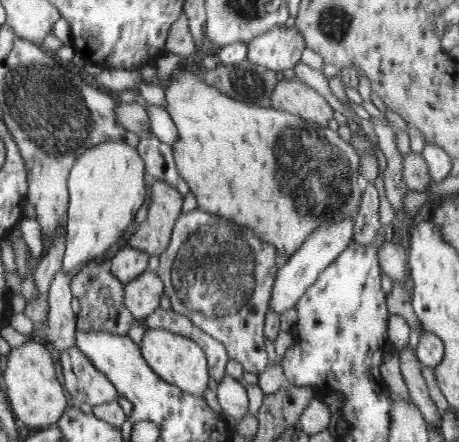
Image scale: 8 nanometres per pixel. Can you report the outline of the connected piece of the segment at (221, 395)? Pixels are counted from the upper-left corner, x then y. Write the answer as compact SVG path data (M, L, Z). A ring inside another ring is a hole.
M227 373L222 376L217 387L218 402L222 412L240 421L248 410L248 395L240 381Z

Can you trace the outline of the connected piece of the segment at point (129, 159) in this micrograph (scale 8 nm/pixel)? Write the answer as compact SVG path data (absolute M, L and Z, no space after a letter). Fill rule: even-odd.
M114 140L95 145L76 160L74 168L71 169L69 188L70 208L67 209L67 237L61 266L66 273L74 268L82 269L88 260L96 258L100 261L100 256L104 256L104 252L112 244L118 244L118 240L124 234L124 228L130 226L130 222L134 222L136 212L146 202L146 192L148 192L146 182L144 182L143 157L137 147L120 144L120 141Z

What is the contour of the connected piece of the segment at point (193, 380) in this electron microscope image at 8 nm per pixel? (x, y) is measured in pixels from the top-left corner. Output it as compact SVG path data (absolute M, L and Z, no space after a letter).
M161 328L145 329L144 337L139 345L142 348L143 358L148 366L155 371L160 378L168 383L180 387L183 391L196 394L197 397L208 388L208 370L203 347L194 340Z

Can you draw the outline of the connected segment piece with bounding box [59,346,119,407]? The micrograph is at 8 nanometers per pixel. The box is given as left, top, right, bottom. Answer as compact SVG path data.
M72 346L59 354L64 382L72 398L80 403L98 406L119 398L116 387L78 350Z

